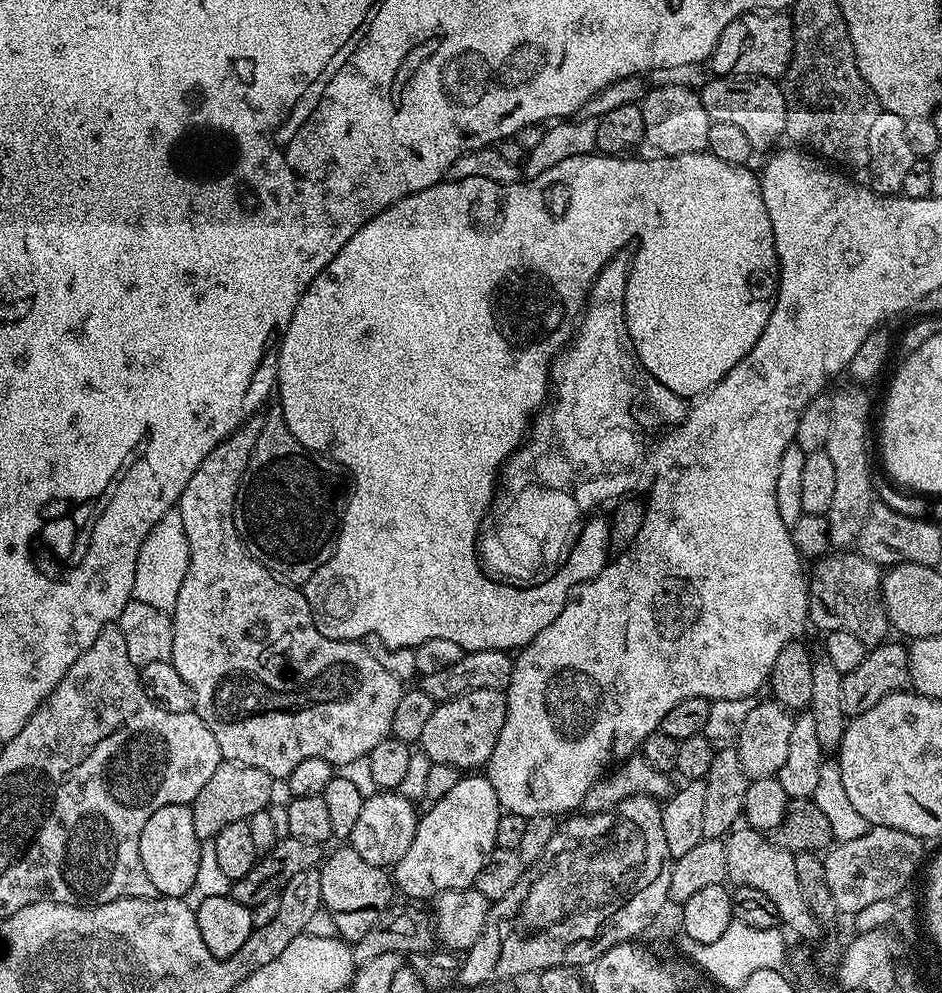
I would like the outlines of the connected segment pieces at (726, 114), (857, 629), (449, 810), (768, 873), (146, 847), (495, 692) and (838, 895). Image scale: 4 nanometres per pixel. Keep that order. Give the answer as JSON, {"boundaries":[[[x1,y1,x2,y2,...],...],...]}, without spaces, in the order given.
{"boundaries":[[[712,76,705,82,704,89,699,89,698,95,712,121,738,126,738,130,750,138,753,149,771,149,781,143,780,136,782,140,786,133,786,98,777,81,758,76]],[[840,550,815,561,816,569,811,569,808,580,808,619,811,627,821,628,827,634,834,630,846,630,846,634,854,634,863,644,875,646,885,643,887,632,890,632,888,615,884,609,882,598,882,582,884,572,881,565,875,564,870,558,860,555,856,550]],[[468,774,458,786,450,789,446,798,431,801,428,813,416,822,414,838,394,866,394,884,409,896,409,901,420,902,442,892,453,892,459,888,475,885,478,870,496,847,498,818,501,814,498,794,484,774]],[[737,826,728,833,724,840,726,850,727,879,736,886,754,886,762,894,770,894,774,906,778,906,780,923,789,933,797,932,804,940,812,940,822,928,810,910,806,898,802,898,802,886,798,886,798,874,794,870,794,855,780,848,772,838,756,828]],[[189,805,162,806,162,810,154,810,154,814,150,814,146,826,142,826,140,853,142,866,146,866,146,874,150,882,154,882,159,895,179,900,188,893,190,886,194,886,201,843,198,834,194,834,194,814]],[[501,689,470,690,461,696,437,703,434,714,430,714,430,719,422,729,418,748,433,764,445,764,461,770,480,770,487,765,490,754,494,754,498,734,502,734,505,722,506,695]],[[869,827,866,834,850,841,836,842,823,853,824,869,826,870,826,886,830,886,830,895,834,897,837,909,844,912,864,912,883,900,895,901,896,895,905,891,912,879,917,879,922,865,926,860,925,841,914,834,906,834,902,830,893,828]]]}

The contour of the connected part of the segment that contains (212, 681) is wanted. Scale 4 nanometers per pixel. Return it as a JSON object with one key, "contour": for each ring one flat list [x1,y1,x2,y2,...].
{"contour":[[263,419,248,420,236,432,232,432,202,458,202,462,194,470,190,482,186,482,186,490,182,490,178,511,182,514,182,526,186,526,186,542,190,546,190,566,186,570,186,578,182,578,182,587,178,590,178,602,170,613,172,629,174,630,174,650,171,662,174,670,182,674,186,686,192,691,192,702,196,715,206,722,210,734,214,734,214,742,218,742,218,750,225,761,234,764,254,766,258,770,266,770,274,778,286,778,294,766,306,762,306,758,322,758,334,766,351,762,356,758,368,756,378,742,392,735,394,709,398,707,398,698,402,698,405,689,394,674,389,674,378,663,378,658,370,654,370,650,363,643,355,640,335,640,326,638,316,629,314,614,310,610,310,602,305,598,303,591,287,580,281,580,266,566,262,566,246,550,242,538,236,529,236,491,240,489,240,479,246,470,246,462,254,450,254,442,258,442,258,434,264,425]]}

